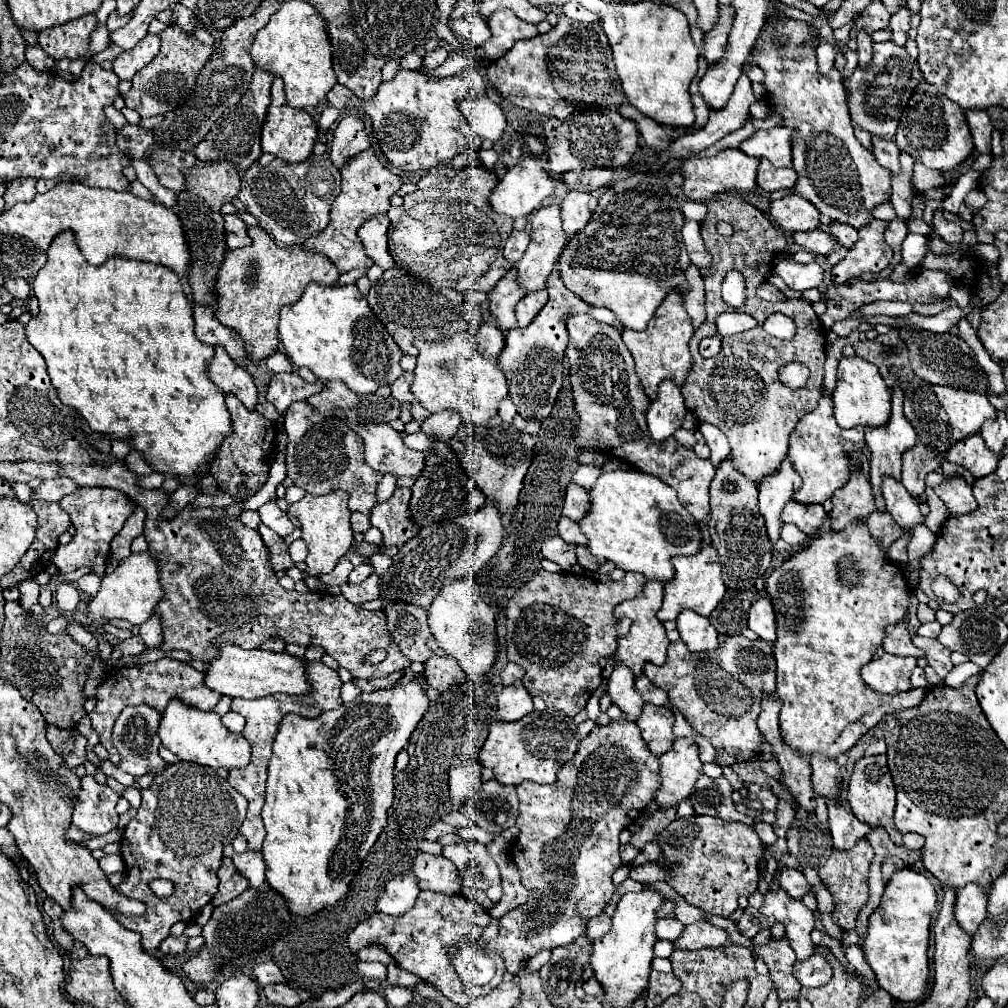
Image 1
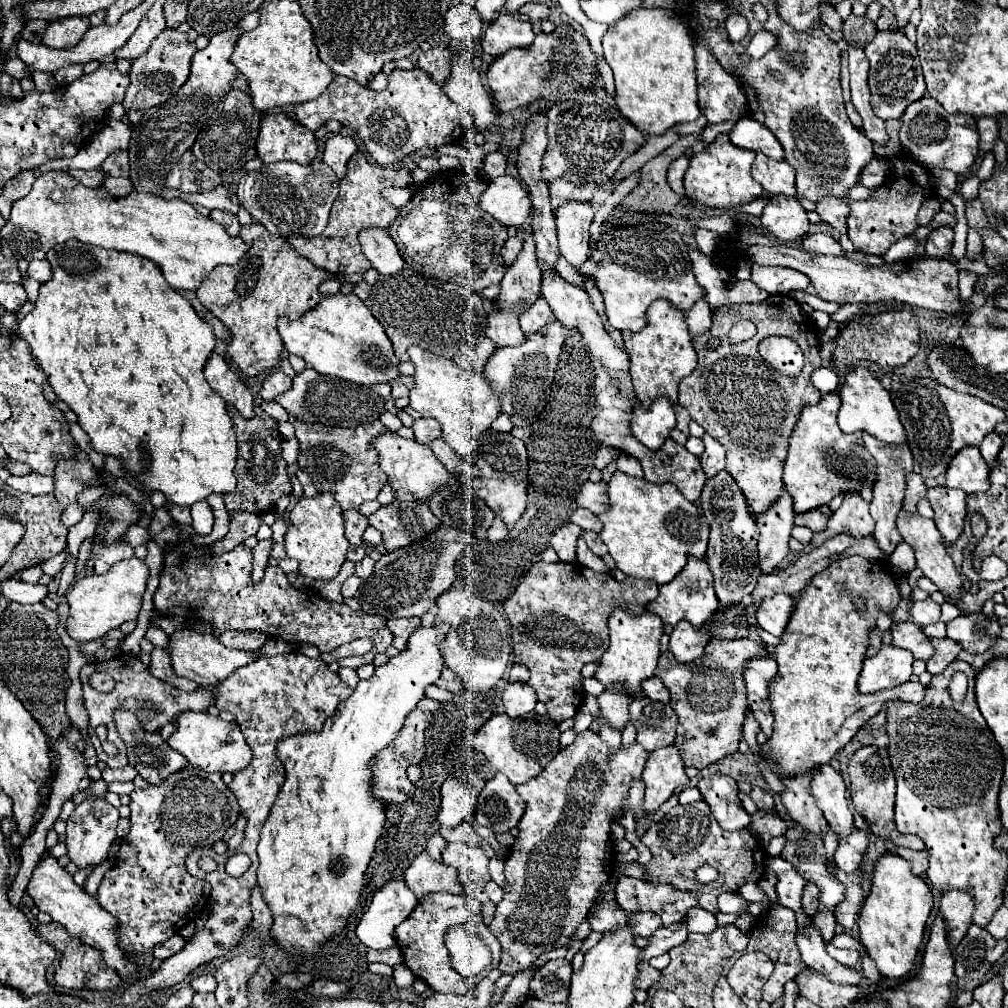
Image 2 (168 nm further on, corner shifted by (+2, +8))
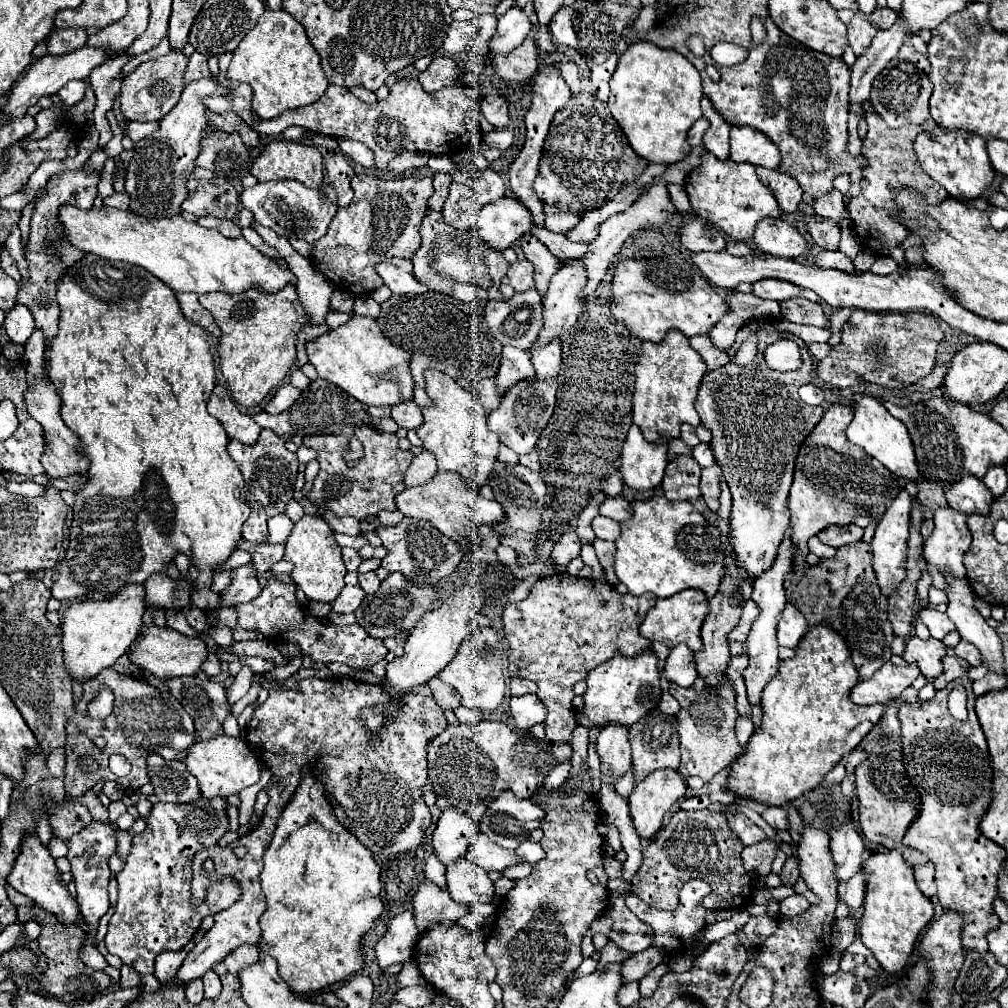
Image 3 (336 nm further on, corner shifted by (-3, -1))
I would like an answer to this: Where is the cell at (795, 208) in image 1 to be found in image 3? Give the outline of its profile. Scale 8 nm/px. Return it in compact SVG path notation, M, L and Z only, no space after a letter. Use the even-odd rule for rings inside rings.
M764 218L756 224L754 246L764 254L778 258L798 258L806 250L806 240L782 218Z

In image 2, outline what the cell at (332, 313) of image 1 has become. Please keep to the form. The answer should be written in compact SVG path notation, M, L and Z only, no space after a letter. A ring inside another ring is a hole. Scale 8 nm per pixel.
M355 293L327 295L317 303L317 307L305 311L299 319L293 321L281 315L279 335L289 353L299 355L311 369L321 375L331 375L359 385L387 383L399 377L399 361L393 353L393 345L387 333Z

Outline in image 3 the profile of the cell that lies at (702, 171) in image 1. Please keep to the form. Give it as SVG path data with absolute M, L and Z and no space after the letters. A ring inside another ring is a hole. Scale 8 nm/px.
M702 152L700 164L690 172L684 190L690 198L692 210L698 218L716 224L724 234L734 240L750 240L754 226L762 218L782 218L782 210L774 200L772 192L758 180L756 166L736 164L732 160L714 160L710 152Z

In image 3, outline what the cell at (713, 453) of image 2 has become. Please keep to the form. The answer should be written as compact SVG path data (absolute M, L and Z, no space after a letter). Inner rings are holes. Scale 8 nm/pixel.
M718 464L710 466L710 468L702 468L702 478L700 478L700 492L702 492L702 498L706 502L706 506L712 510L712 512L718 512L720 508L720 486L718 486L718 480L722 476L722 470L718 468Z

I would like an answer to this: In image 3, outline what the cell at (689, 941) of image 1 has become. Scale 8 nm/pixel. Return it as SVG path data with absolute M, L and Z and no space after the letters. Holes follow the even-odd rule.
M646 948L638 954L632 954L622 962L622 984L638 982L642 980L652 968L656 968L660 962L664 962L666 954L658 952L656 948Z

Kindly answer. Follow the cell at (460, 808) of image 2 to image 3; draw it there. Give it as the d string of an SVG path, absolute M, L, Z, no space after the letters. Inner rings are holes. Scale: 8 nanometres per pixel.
M448 808L432 834L432 848L438 856L438 860L448 866L462 858L472 844L474 834L479 832L479 827L466 814L458 808Z

